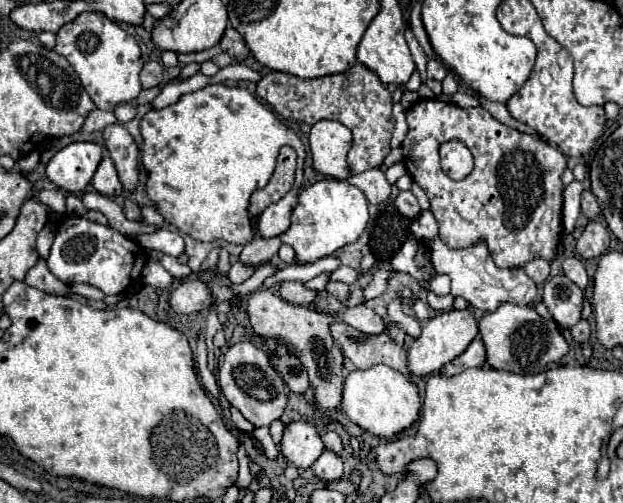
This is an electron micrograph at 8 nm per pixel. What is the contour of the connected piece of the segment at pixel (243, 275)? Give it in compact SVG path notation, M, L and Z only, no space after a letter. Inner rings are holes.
M234 262L230 268L230 282L232 284L242 284L244 280L248 280L254 274L256 266L244 266L244 262Z

